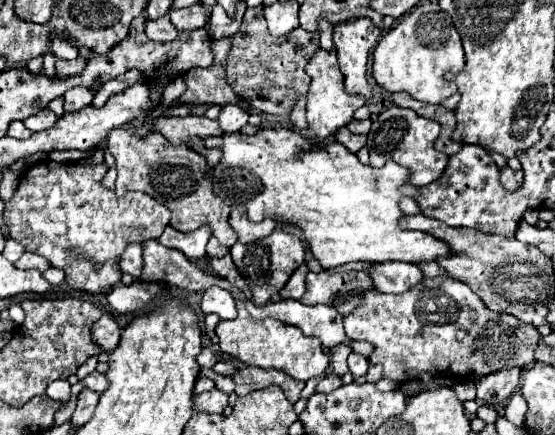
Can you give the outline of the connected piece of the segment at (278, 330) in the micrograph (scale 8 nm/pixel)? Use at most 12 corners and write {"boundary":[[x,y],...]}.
{"boundary":[[238,302],[220,320],[220,350],[296,380],[320,376],[318,338],[276,318],[252,320]]}

